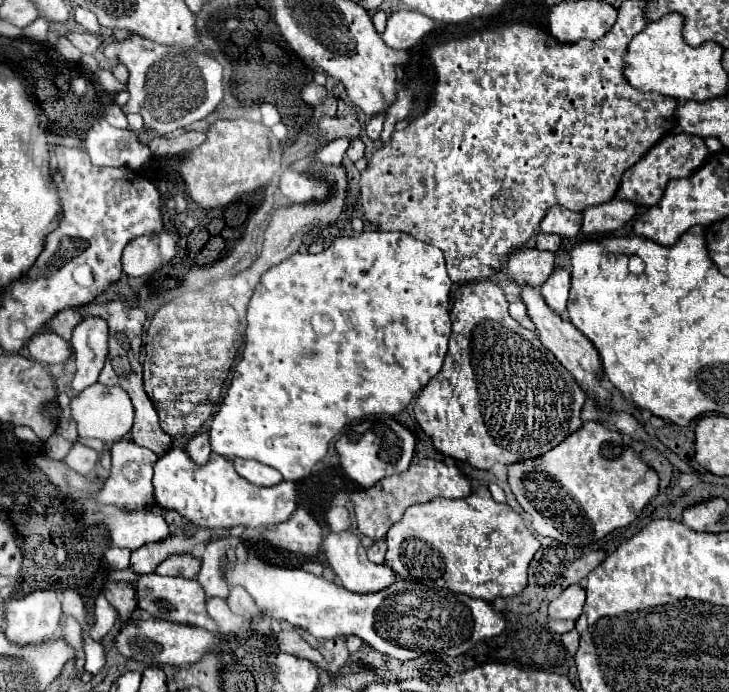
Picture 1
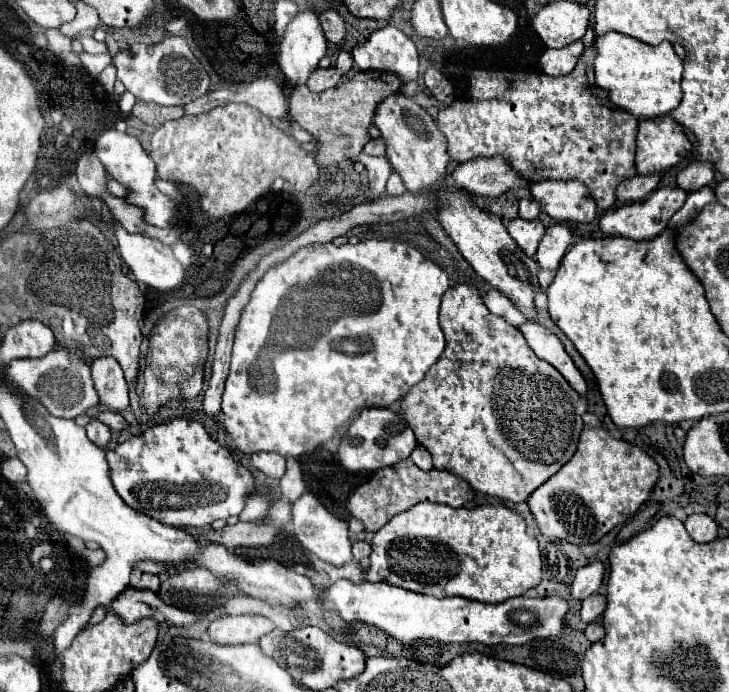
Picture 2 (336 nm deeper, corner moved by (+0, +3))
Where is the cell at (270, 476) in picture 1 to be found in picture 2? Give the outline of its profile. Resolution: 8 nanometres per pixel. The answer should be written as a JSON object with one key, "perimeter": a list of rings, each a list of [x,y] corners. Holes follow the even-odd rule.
{"perimeter":[[[254,452],[250,460],[252,466],[258,468],[268,478],[282,478],[286,472],[286,460],[274,452]]]}

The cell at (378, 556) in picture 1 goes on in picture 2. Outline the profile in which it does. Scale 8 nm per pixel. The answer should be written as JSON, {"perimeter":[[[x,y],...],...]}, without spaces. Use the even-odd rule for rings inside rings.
{"perimeter":[[[356,540],[356,542],[352,544],[352,556],[354,556],[354,560],[362,560],[362,558],[366,558],[366,556],[370,556],[370,552],[372,552],[372,548],[370,548],[368,542]]]}

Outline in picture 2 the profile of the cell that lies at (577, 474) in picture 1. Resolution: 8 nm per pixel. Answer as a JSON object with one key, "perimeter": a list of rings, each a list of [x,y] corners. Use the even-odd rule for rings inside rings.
{"perimeter":[[[586,426],[580,434],[576,456],[532,492],[528,506],[544,536],[584,546],[598,542],[612,528],[628,522],[648,500],[656,482],[658,464],[640,446],[616,440],[602,428]]]}

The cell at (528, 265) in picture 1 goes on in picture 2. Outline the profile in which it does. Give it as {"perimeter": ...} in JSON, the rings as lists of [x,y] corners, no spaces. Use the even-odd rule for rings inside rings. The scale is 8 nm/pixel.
{"perimeter":[[[514,218],[508,222],[508,232],[510,236],[516,240],[516,244],[528,254],[528,256],[534,256],[536,254],[536,248],[538,248],[538,242],[542,240],[544,236],[544,226],[542,222],[536,218],[536,220],[524,220],[524,218]]]}

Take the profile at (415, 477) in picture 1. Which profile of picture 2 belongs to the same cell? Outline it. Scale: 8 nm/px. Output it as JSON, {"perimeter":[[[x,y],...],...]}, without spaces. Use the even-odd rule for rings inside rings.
{"perimeter":[[[406,458],[400,464],[394,464],[394,466],[374,472],[368,482],[360,484],[354,490],[354,494],[346,502],[346,508],[354,518],[364,522],[366,532],[378,532],[378,528],[384,526],[392,516],[412,508],[418,502],[428,500],[428,502],[440,502],[440,504],[458,508],[458,506],[470,502],[472,498],[474,498],[474,490],[466,480],[462,480],[450,472],[436,470],[436,468],[430,472],[422,472],[410,458]]]}

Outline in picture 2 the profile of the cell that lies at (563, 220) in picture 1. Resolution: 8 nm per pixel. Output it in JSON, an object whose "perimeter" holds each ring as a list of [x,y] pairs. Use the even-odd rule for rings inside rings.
{"perimeter":[[[542,180],[530,186],[532,196],[556,222],[592,222],[596,202],[578,180]]]}

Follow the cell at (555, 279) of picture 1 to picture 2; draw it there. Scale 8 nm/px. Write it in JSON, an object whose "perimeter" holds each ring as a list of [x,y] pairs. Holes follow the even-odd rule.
{"perimeter":[[[552,224],[550,228],[546,228],[546,234],[542,236],[536,252],[536,262],[542,268],[556,270],[566,250],[570,248],[570,238],[572,238],[572,232],[566,224]]]}

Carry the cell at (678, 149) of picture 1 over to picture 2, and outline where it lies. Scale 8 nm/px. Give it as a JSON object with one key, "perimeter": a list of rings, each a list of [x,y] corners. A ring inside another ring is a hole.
{"perimeter":[[[670,116],[640,120],[636,150],[638,174],[666,172],[690,156],[692,144]]]}

